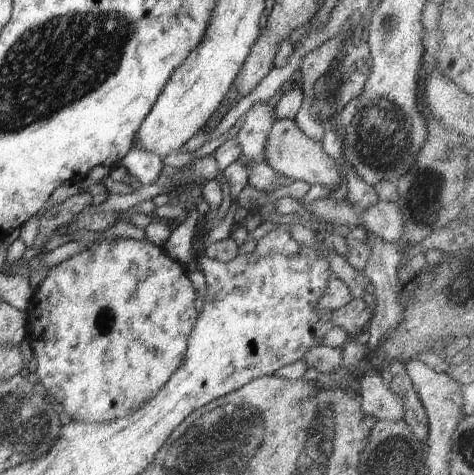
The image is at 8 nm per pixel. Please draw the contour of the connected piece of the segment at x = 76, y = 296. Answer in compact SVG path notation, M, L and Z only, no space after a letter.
M101 235L94 246L88 250L82 250L78 256L51 267L48 276L42 280L40 288L35 291L30 306L26 309L26 338L32 347L33 358L36 362L36 374L40 380L40 386L46 395L51 396L56 407L61 412L66 412L74 422L114 422L114 418L124 418L126 414L134 414L140 406L150 402L154 394L168 382L174 371L182 364L182 358L188 348L188 337L196 326L197 292L188 278L188 273L183 264L174 262L163 248L152 244L150 241L139 241L136 239L123 239L112 237L105 239Z

